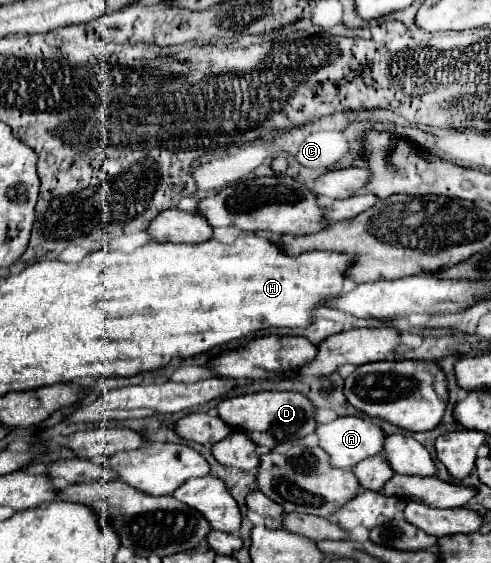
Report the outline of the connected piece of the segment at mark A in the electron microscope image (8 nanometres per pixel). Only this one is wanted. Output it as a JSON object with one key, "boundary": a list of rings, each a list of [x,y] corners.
{"boundary":[[[339,417],[315,431],[319,447],[331,457],[331,465],[353,469],[359,461],[373,457],[385,447],[385,431],[361,417]]]}

